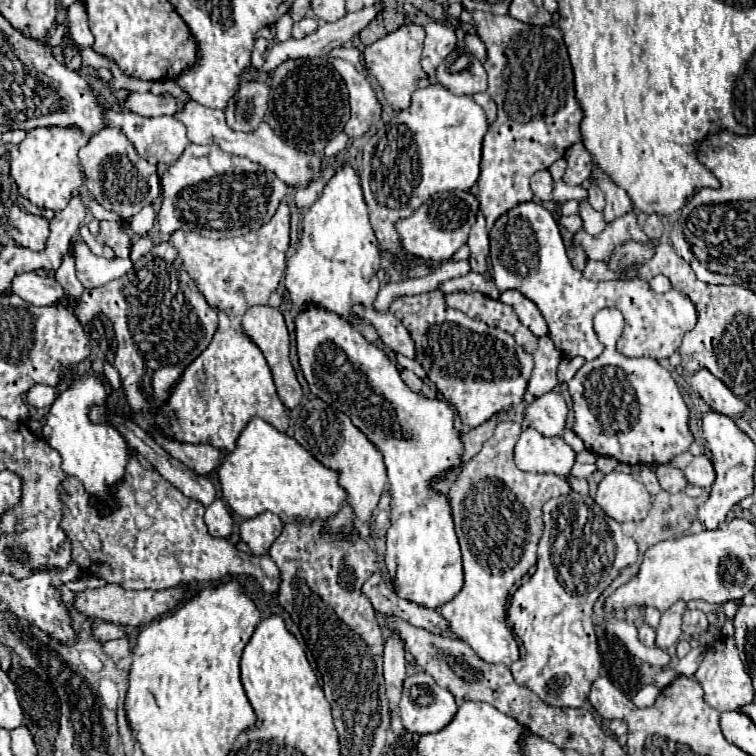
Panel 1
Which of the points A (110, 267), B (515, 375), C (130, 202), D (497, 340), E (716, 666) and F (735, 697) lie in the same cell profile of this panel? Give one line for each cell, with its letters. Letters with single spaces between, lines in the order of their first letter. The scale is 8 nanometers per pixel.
A
B D
C
E F

